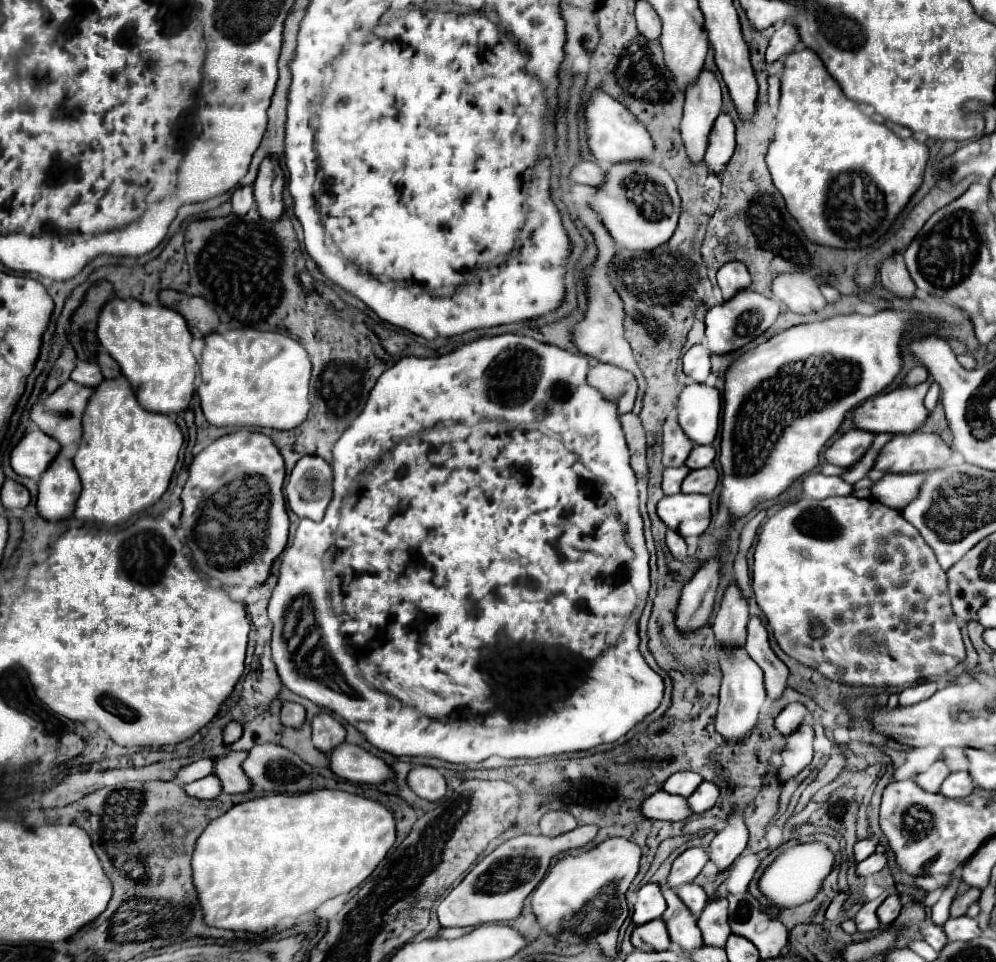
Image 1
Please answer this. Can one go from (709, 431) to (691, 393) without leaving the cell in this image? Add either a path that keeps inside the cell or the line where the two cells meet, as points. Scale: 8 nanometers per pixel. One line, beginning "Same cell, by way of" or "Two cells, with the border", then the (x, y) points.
Same cell, by way of (698, 412)

